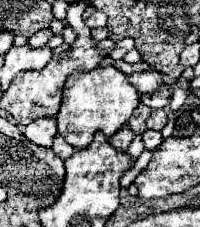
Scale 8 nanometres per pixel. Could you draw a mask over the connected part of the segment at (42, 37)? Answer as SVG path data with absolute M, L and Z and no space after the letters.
M44 29L44 31L38 31L36 35L32 35L28 39L28 43L30 43L30 47L44 47L50 39L52 39L52 31L50 29Z

